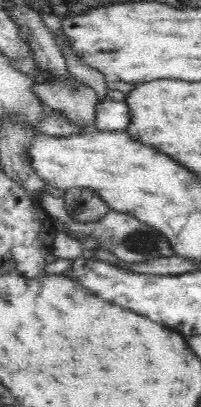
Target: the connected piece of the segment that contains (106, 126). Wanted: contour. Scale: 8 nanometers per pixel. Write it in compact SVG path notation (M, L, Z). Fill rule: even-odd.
M110 98L96 105L96 122L94 128L99 131L125 132L132 121L126 101L112 101Z

